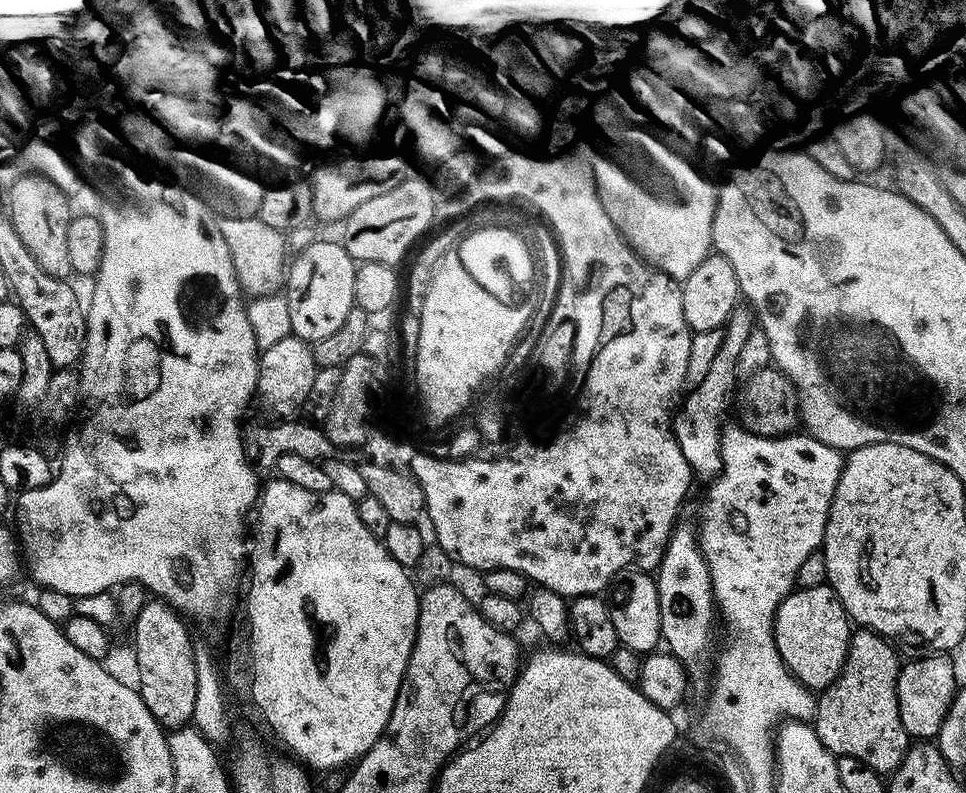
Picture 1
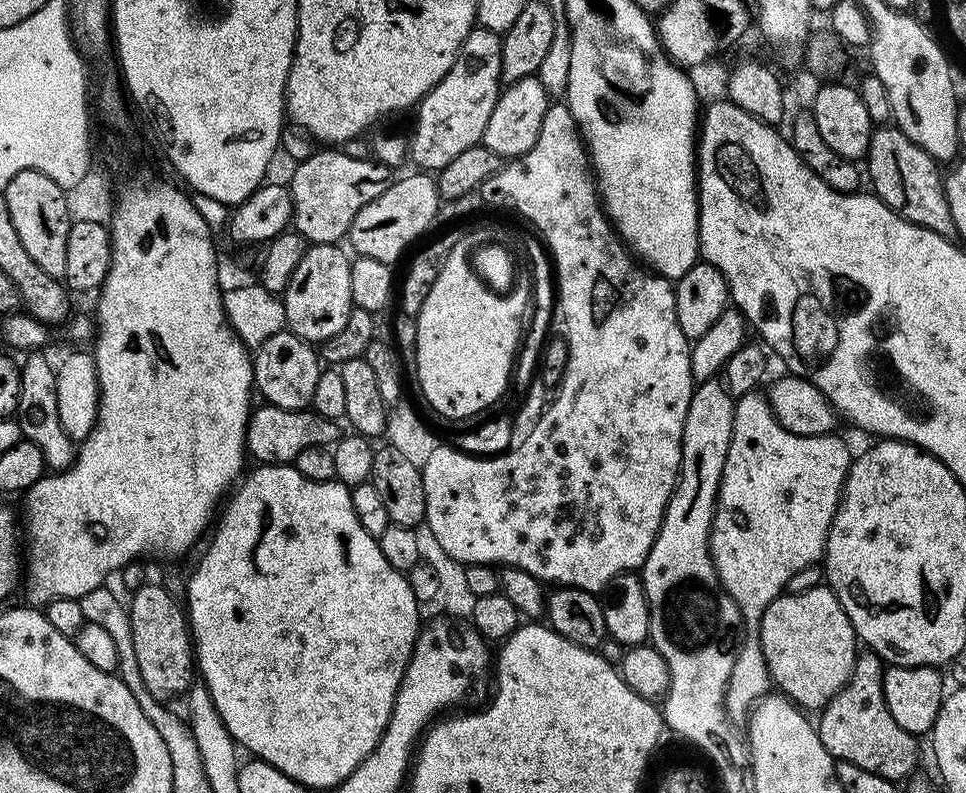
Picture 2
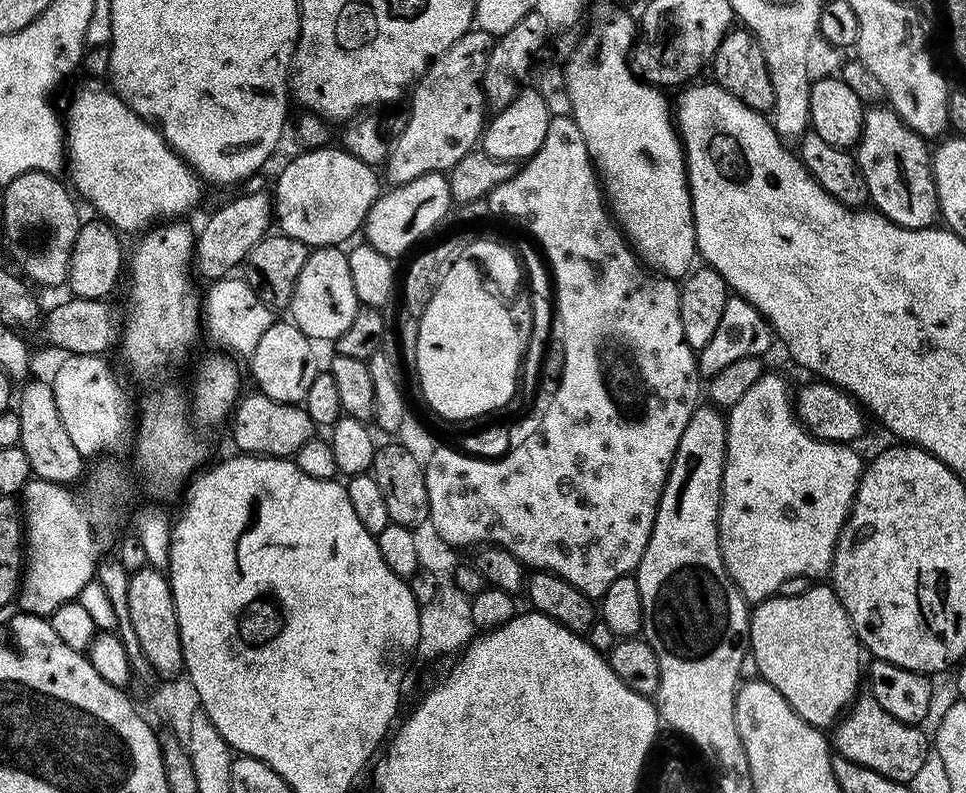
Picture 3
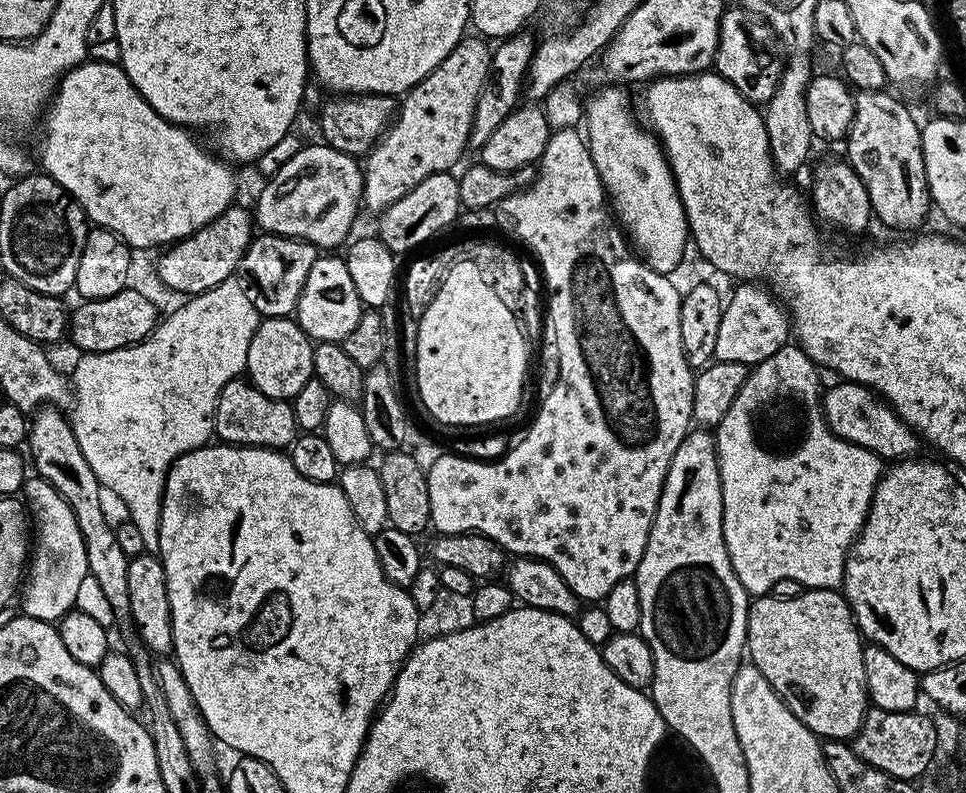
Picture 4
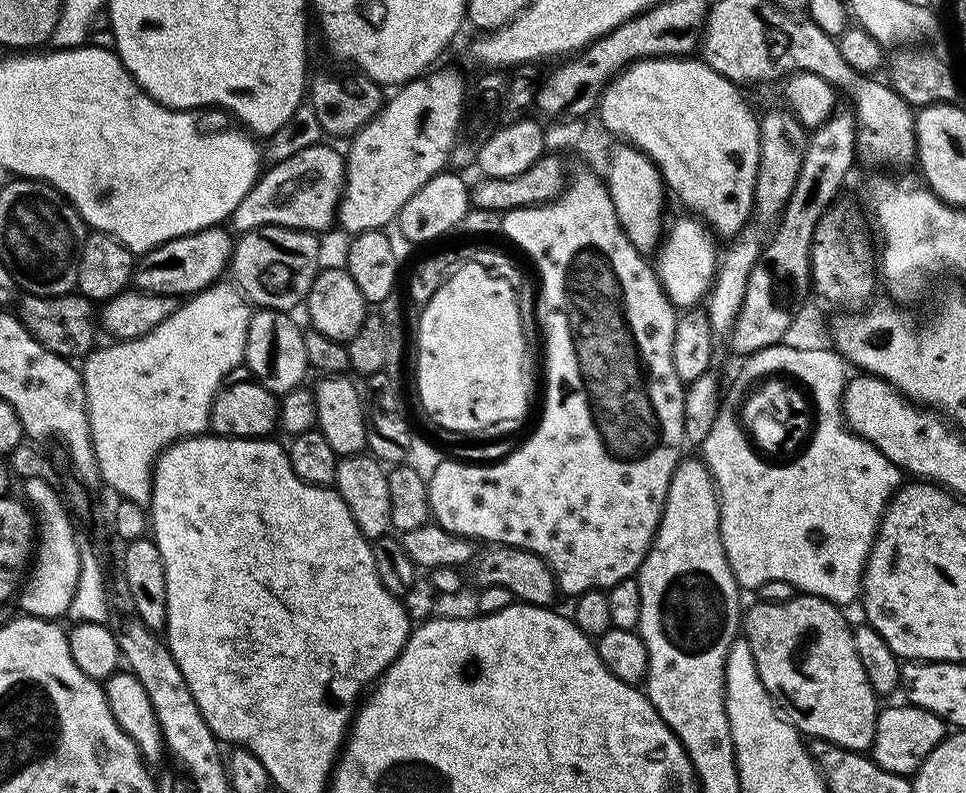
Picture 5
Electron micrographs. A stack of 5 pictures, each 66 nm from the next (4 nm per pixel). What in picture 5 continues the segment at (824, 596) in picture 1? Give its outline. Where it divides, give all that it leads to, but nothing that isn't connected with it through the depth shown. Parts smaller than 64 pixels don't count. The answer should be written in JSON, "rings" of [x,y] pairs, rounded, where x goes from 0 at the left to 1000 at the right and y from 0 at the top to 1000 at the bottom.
{"rings":[[[824,749],[821,757],[773,768],[768,777],[768,802],[781,825],[789,865],[825,923],[881,948],[898,950],[905,933],[909,879],[884,820],[883,788],[870,772],[871,763],[860,757]]]}

